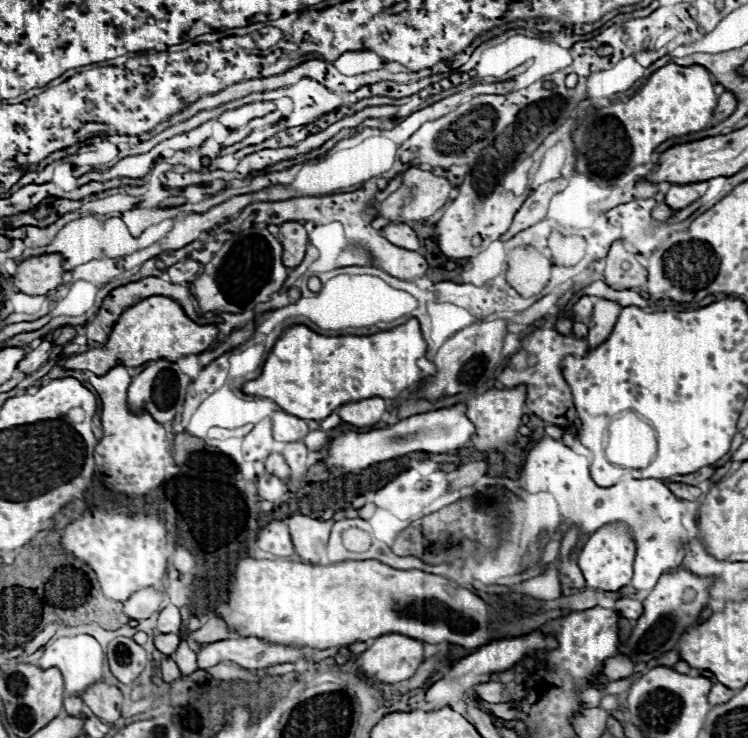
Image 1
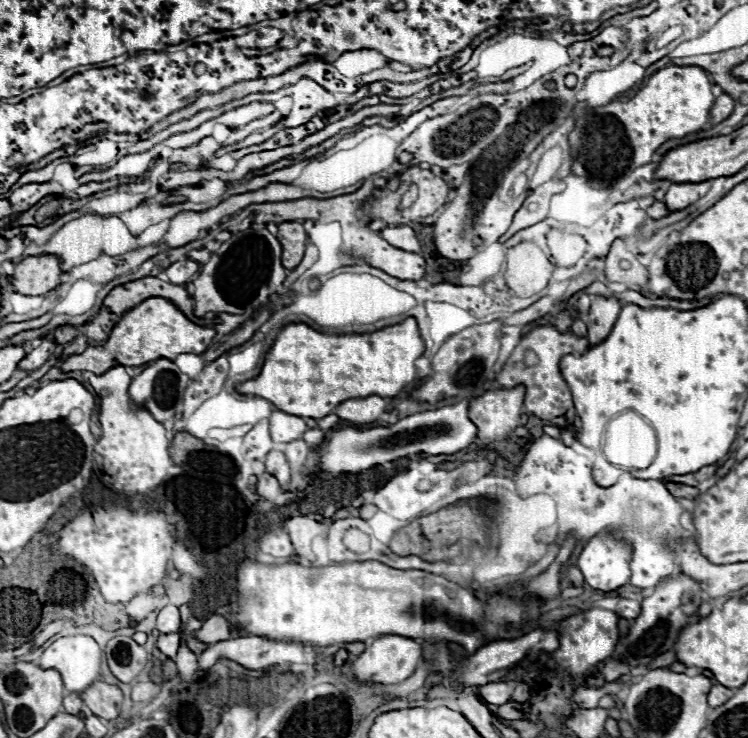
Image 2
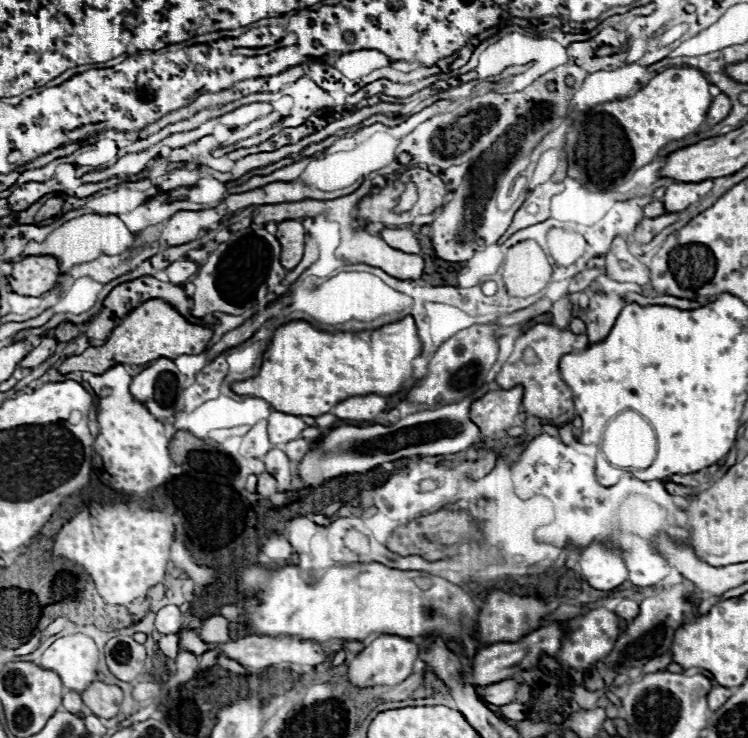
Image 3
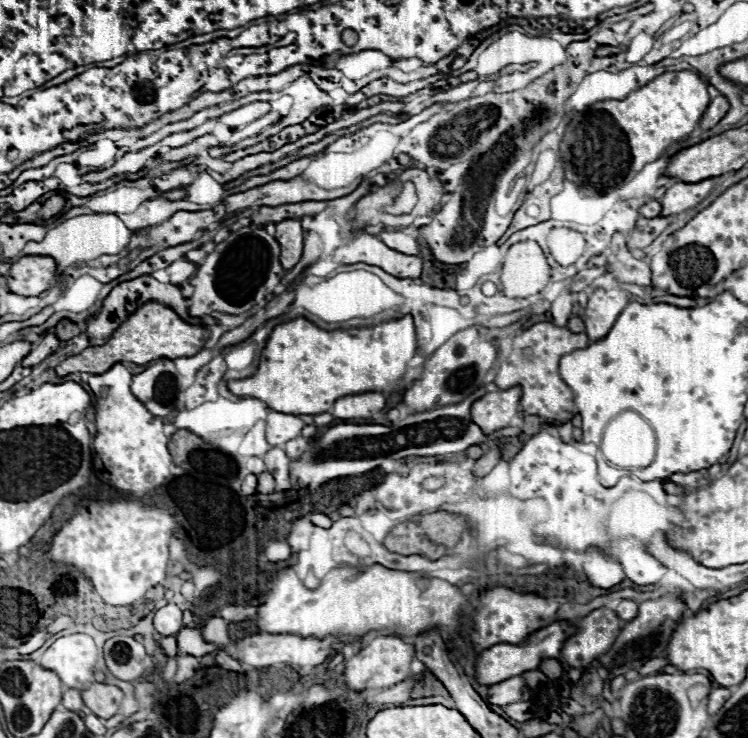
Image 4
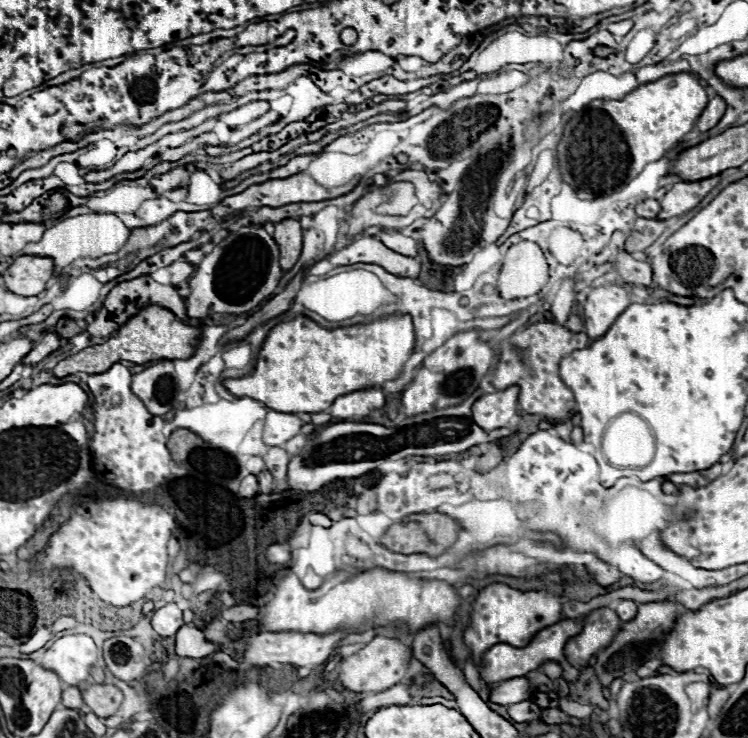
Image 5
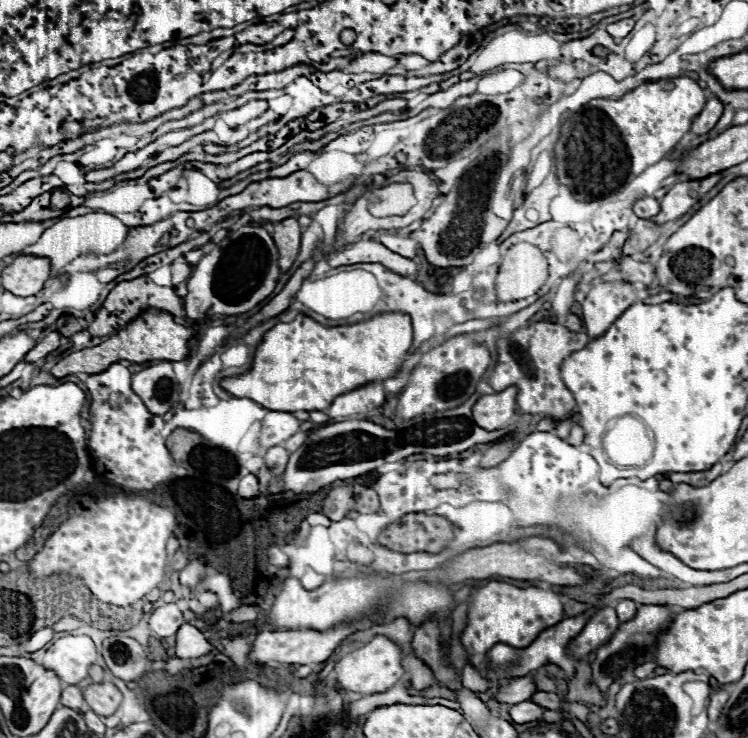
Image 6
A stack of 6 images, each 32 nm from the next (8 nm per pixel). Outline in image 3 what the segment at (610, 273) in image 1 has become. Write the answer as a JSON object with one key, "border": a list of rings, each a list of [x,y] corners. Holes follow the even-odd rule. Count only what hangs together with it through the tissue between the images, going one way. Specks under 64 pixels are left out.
{"border":[[[618,236],[606,254],[606,274],[616,282],[634,282],[646,286],[650,282],[648,266],[628,252],[626,238]]]}

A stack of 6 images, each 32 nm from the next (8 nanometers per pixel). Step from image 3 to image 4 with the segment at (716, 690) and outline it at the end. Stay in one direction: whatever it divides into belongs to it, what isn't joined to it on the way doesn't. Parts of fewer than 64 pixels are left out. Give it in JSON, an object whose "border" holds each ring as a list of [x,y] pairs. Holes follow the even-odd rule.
{"border":[[[714,686],[710,696],[708,696],[708,712],[714,716],[722,706],[724,706],[724,700],[728,700],[732,692],[728,688],[722,688],[722,686]]]}

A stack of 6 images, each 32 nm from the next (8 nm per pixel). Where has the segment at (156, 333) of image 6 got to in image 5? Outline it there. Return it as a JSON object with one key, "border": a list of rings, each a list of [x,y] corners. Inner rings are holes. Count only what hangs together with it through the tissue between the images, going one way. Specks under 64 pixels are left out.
{"border":[[[146,306],[136,316],[132,316],[108,342],[104,342],[100,346],[84,348],[82,352],[64,358],[62,362],[58,362],[52,368],[52,372],[54,372],[54,376],[64,378],[64,376],[76,374],[76,372],[102,374],[120,360],[128,360],[134,364],[144,364],[150,360],[184,360],[184,358],[190,358],[194,354],[194,350],[198,348],[200,336],[202,336],[202,332],[198,328],[178,322],[170,310],[160,308],[160,306]]]}

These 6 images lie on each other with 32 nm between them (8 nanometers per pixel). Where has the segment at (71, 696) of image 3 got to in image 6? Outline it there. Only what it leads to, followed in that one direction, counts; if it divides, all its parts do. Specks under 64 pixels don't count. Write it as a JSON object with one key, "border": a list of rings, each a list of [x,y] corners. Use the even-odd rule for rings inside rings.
{"border":[[[66,686],[62,690],[62,698],[60,698],[62,706],[66,708],[72,708],[72,710],[80,710],[84,706],[84,696],[82,696],[82,690],[78,686]]]}

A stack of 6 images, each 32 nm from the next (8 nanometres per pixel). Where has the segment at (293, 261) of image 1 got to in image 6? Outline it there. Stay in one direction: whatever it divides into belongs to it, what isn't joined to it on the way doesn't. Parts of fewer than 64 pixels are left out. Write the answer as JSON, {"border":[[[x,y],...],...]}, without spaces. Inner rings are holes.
{"border":[[[296,218],[280,220],[274,226],[272,238],[274,238],[276,248],[278,248],[280,272],[286,272],[292,266],[292,262],[300,250],[300,224],[298,224],[298,220]]]}

